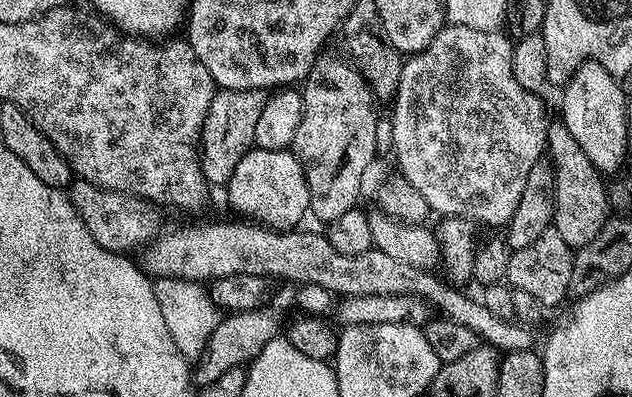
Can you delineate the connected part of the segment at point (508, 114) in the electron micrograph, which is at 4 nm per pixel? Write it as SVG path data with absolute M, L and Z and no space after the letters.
M446 25L423 51L403 62L398 94L392 100L394 124L390 139L398 158L401 178L407 179L428 201L431 212L442 217L469 219L498 229L510 222L532 165L546 155L548 118L542 99L528 93L512 73L514 43L501 30L468 29L468 25Z

